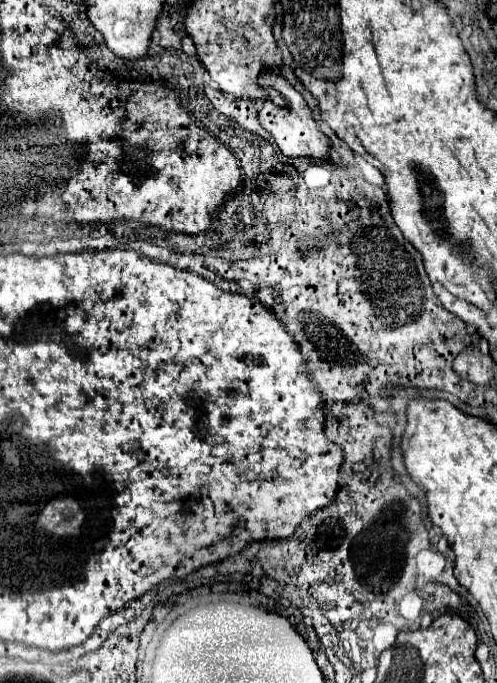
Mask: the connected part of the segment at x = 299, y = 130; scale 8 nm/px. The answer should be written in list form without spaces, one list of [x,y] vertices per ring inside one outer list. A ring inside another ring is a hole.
[[[266,68],[260,74],[260,86],[268,86],[274,88],[282,94],[282,98],[286,100],[286,106],[276,106],[270,98],[266,98],[262,102],[262,108],[258,110],[258,122],[264,130],[268,130],[276,142],[276,146],[282,150],[284,156],[312,156],[312,158],[324,158],[328,156],[328,148],[330,148],[330,140],[320,132],[318,124],[312,118],[312,112],[306,104],[306,100],[300,96],[300,92],[296,92],[276,70]]]

